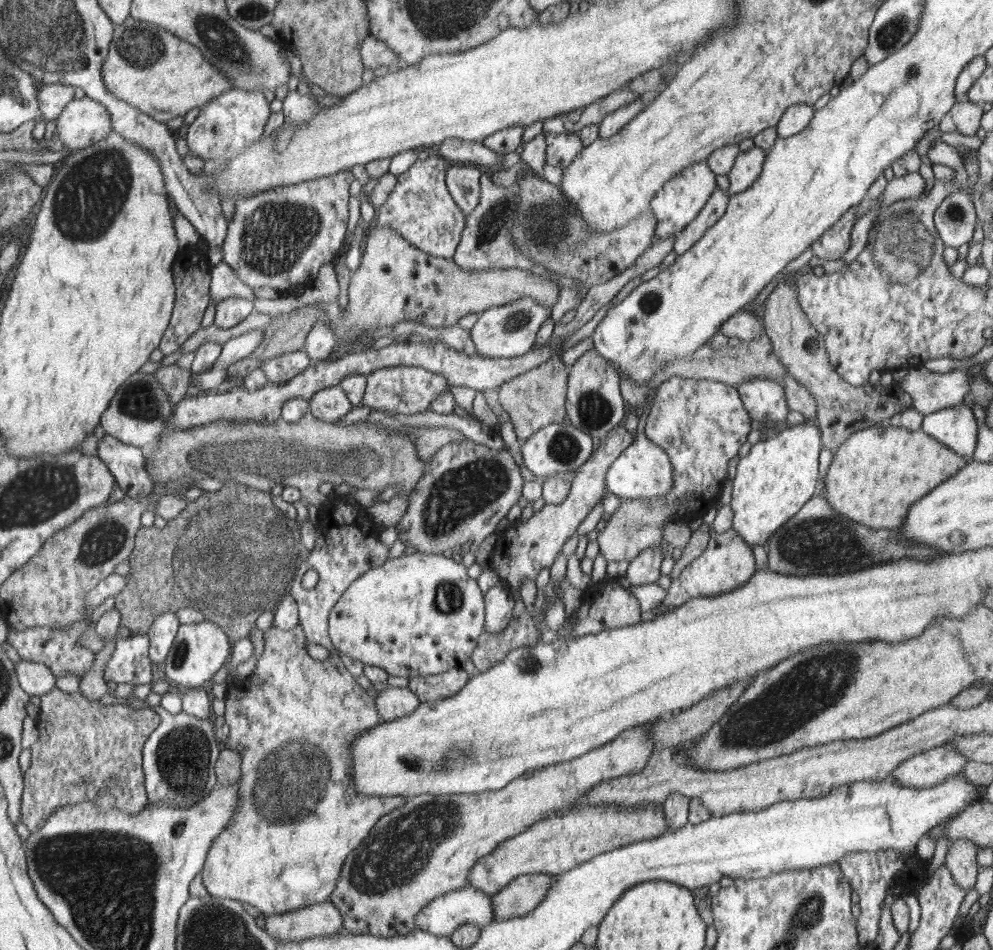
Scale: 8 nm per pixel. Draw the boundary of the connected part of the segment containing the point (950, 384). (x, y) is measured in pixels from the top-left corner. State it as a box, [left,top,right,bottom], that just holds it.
[899,366,970,415]

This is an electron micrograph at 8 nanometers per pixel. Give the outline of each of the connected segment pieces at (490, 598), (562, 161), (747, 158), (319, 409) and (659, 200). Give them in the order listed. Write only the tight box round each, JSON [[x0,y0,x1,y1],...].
[[486,584,515,634],[546,133,584,169],[728,146,766,196],[308,385,354,422],[649,161,716,244]]

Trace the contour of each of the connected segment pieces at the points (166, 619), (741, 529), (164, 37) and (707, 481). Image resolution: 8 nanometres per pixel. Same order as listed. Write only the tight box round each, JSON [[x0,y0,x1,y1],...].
[[146,611,180,667],[732,421,822,546],[103,16,233,123],[597,378,754,563]]

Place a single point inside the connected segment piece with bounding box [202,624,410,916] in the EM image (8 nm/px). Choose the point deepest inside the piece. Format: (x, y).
(300, 818)

